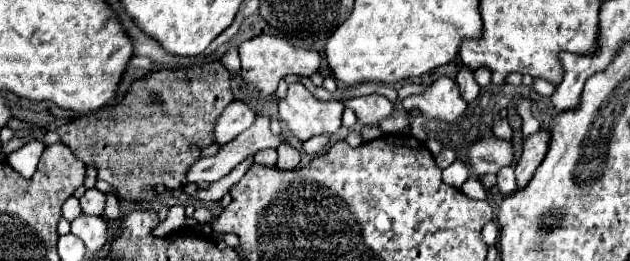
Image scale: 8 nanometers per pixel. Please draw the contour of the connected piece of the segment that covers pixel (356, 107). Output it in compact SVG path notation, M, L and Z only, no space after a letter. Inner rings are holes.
M365 95L365 97L355 97L347 101L347 107L355 111L357 121L361 125L379 125L381 121L389 119L395 111L393 103L383 97L383 95Z

